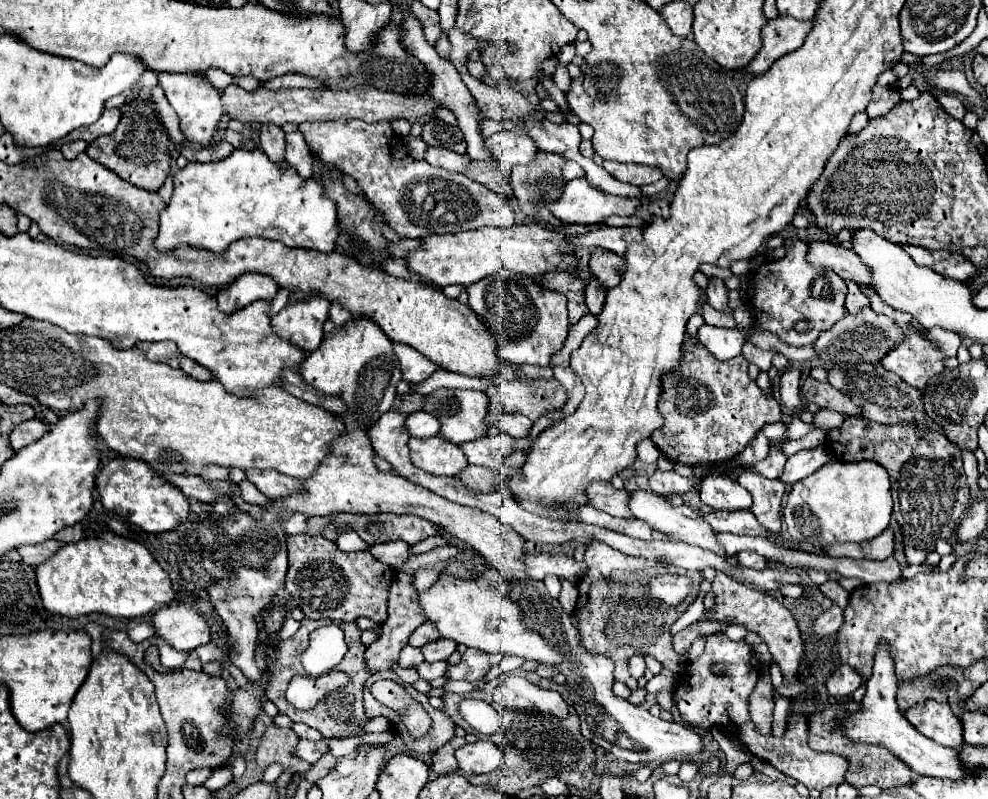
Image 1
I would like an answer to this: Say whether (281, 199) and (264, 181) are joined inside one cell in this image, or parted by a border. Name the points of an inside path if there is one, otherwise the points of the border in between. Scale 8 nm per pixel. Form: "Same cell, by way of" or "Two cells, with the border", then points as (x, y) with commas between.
Same cell, by way of (255, 186)

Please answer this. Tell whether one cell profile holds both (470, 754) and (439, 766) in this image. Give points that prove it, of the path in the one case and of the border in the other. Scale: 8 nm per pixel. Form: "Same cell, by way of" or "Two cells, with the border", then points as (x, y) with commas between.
Two cells, with the border (458, 769), (458, 763), (455, 757), (456, 750), (458, 750), (458, 748), (462, 748), (462, 746), (465, 746), (467, 744)

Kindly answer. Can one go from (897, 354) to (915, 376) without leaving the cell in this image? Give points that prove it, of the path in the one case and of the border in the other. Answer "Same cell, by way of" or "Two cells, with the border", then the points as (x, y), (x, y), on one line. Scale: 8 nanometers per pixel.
Same cell, by way of (908, 364)

